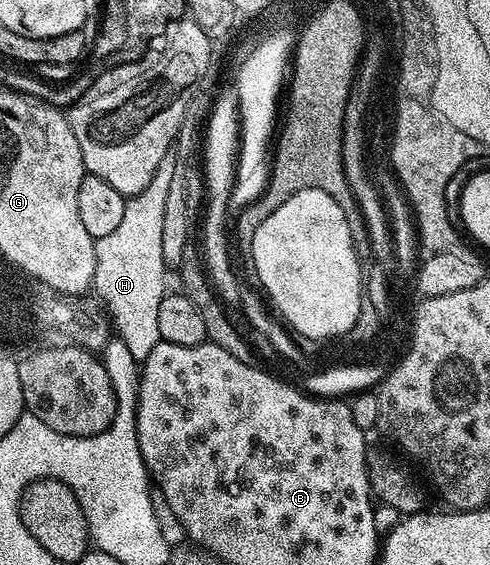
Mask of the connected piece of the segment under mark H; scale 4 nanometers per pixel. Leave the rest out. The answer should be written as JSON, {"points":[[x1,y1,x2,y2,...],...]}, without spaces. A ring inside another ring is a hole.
{"points":[[173,149,163,155,151,184,139,195,130,196,126,200,119,227,94,242,96,265,92,288,94,292,97,291,98,300,105,306,116,334,139,363,143,363,155,345,161,342,156,318,159,303,167,293,163,217,166,215,167,194,174,175,175,157]]}

